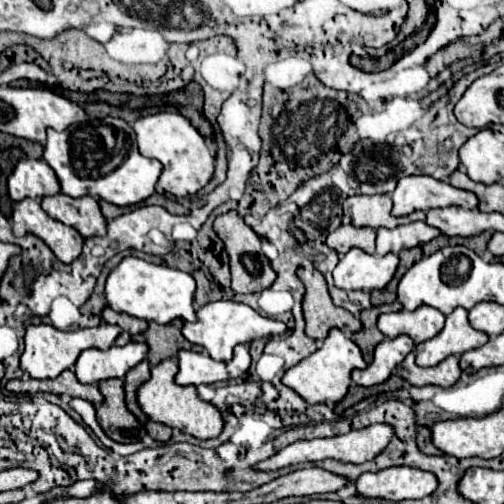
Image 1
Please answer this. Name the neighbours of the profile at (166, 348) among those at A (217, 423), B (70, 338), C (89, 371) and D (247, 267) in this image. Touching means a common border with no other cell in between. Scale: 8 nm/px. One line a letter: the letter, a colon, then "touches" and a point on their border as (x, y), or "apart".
A: touches (163, 360)
B: apart
C: touches (148, 348)
D: apart

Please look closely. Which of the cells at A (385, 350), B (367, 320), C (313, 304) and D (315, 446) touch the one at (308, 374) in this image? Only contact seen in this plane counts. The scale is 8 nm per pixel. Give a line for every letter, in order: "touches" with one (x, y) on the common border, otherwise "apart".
A: touches (355, 369)
B: touches (359, 349)
C: touches (339, 330)
D: apart

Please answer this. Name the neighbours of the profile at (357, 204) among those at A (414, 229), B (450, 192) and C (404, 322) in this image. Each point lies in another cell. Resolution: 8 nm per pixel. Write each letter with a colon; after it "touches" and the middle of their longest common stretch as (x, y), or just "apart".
A: touches (400, 224)
B: touches (406, 214)
C: apart

